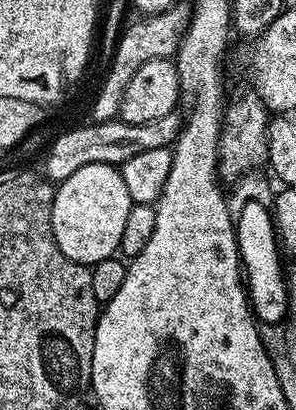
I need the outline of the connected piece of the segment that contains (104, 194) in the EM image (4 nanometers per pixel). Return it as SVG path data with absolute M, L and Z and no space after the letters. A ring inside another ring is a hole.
M89 163L89 167L81 167L81 171L73 171L69 179L58 182L55 198L51 204L51 234L55 236L57 247L71 261L88 267L97 264L101 259L109 259L119 253L121 235L125 232L125 219L129 216L133 202L125 187L125 179L118 168L105 163Z

